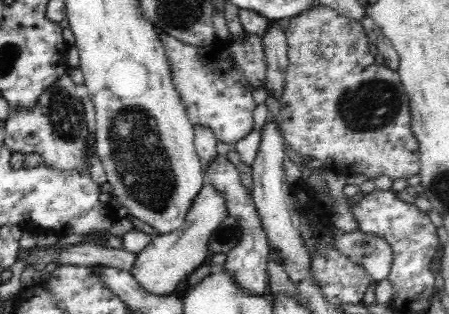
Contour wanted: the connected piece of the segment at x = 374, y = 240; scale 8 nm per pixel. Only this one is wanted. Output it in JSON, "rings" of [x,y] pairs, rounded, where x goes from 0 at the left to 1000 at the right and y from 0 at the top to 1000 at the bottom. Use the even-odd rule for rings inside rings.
{"rings":[[[800,736],[748,745],[744,787],[780,831],[811,854],[837,898],[862,889],[869,873],[873,790],[844,752]]]}

